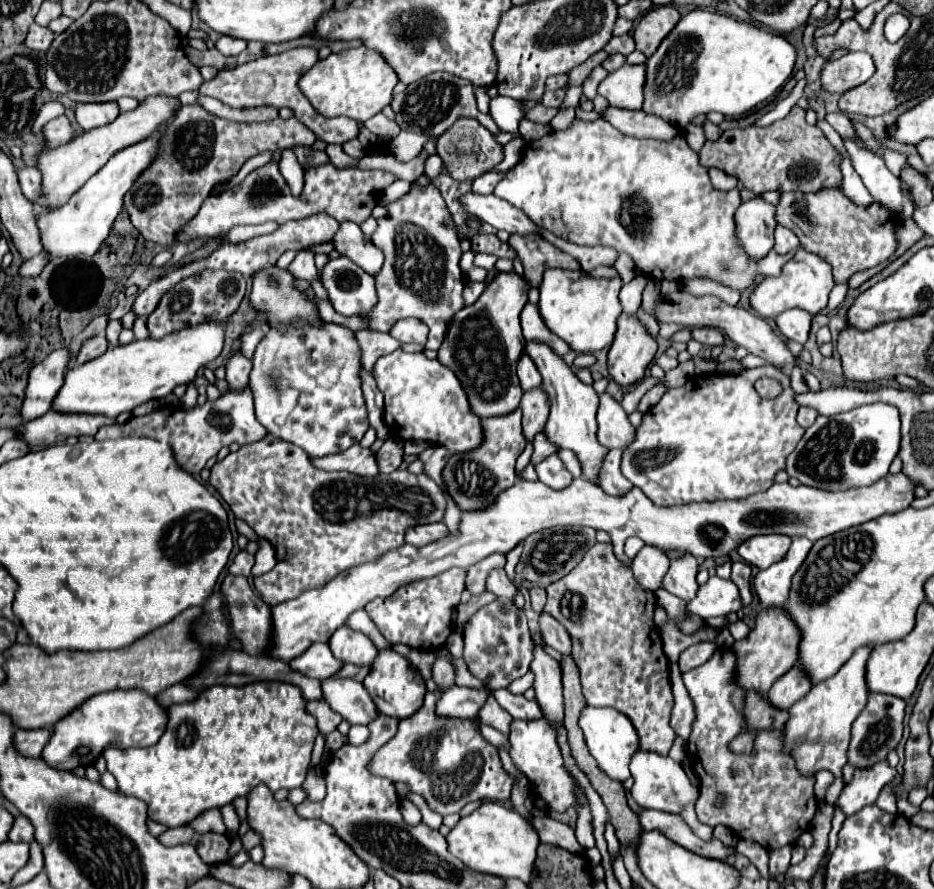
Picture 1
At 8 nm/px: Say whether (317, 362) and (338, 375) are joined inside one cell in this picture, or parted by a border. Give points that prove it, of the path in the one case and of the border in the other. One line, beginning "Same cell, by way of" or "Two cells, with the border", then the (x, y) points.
Same cell, by way of (327, 367)

